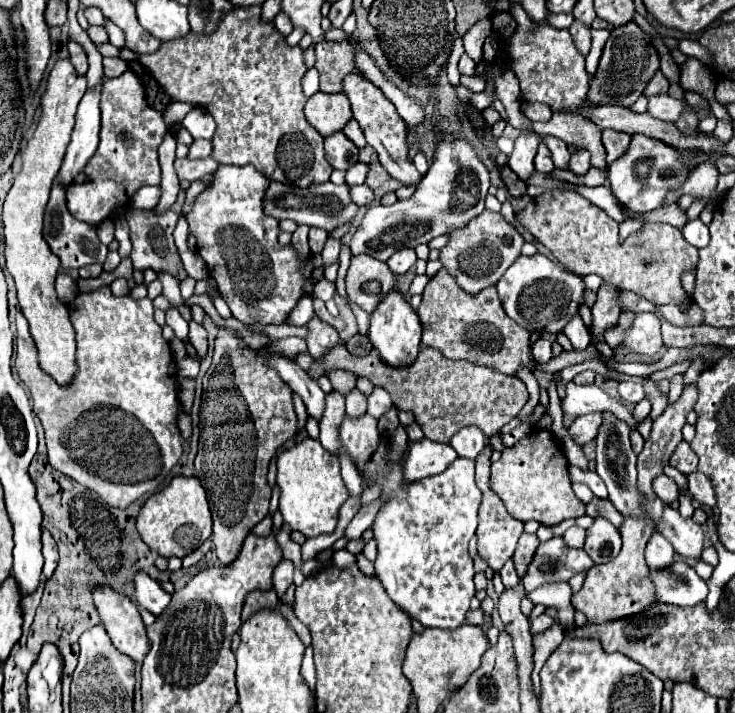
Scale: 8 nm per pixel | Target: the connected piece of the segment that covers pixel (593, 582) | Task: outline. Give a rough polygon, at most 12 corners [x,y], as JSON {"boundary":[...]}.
{"boundary":[[623,522],[617,558],[571,596],[591,624],[649,610],[651,524]]}

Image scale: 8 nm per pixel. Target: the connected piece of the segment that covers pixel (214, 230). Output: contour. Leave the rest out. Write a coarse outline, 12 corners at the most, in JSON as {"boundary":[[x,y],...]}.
{"boundary":[[219,166],[187,216],[233,318],[285,324],[311,258],[263,212],[271,178]]}

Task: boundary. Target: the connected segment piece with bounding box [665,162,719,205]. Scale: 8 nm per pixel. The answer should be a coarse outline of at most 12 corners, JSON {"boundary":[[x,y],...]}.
{"boundary":[[713,162],[701,164],[681,186],[667,194],[665,204],[685,194],[697,200],[715,190],[719,172]]}

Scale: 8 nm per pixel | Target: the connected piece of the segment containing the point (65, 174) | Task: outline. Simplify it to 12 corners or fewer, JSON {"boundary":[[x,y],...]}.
{"boundary":[[105,78],[87,88],[59,170],[65,186],[95,154]]}

